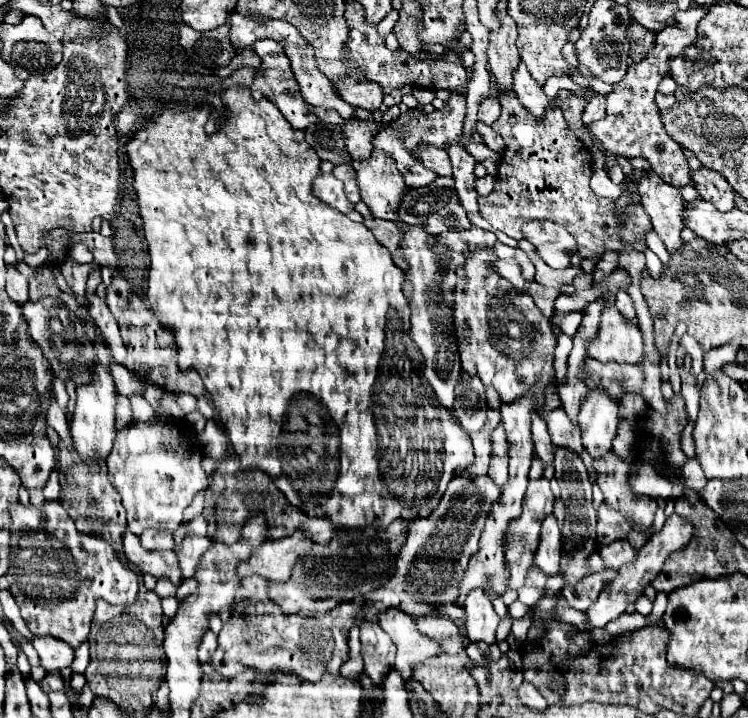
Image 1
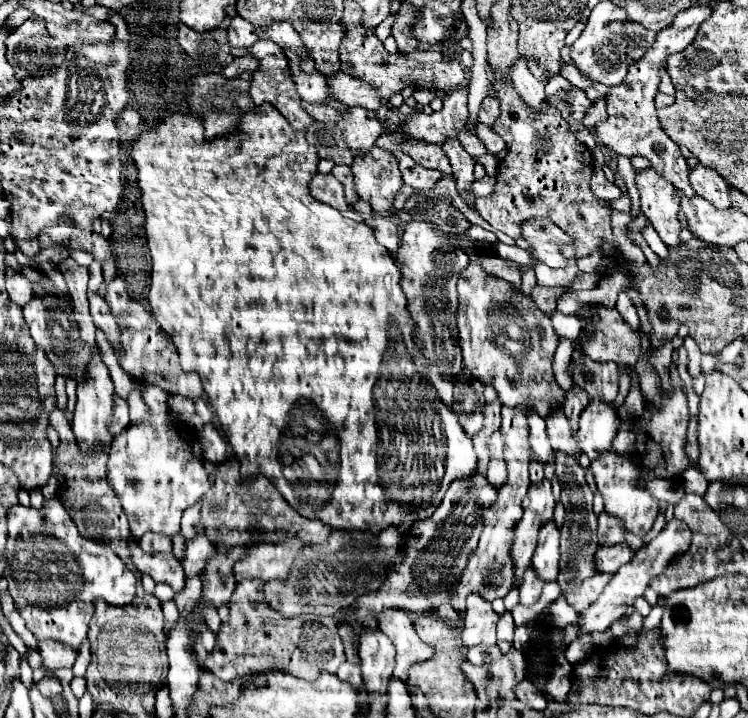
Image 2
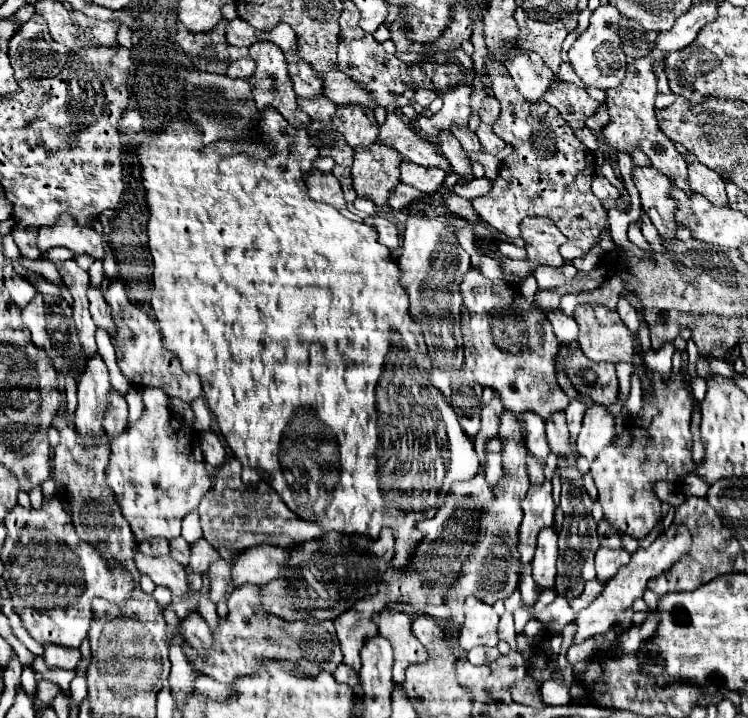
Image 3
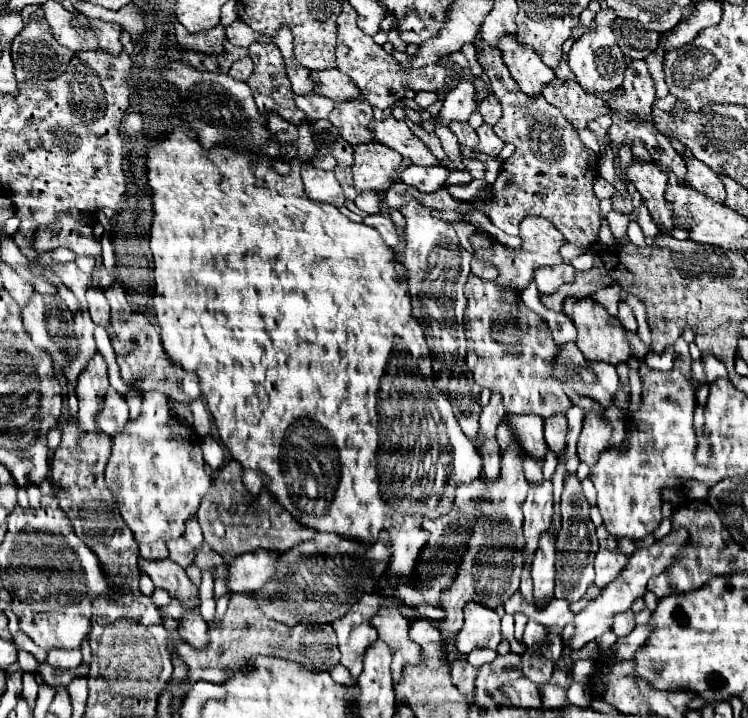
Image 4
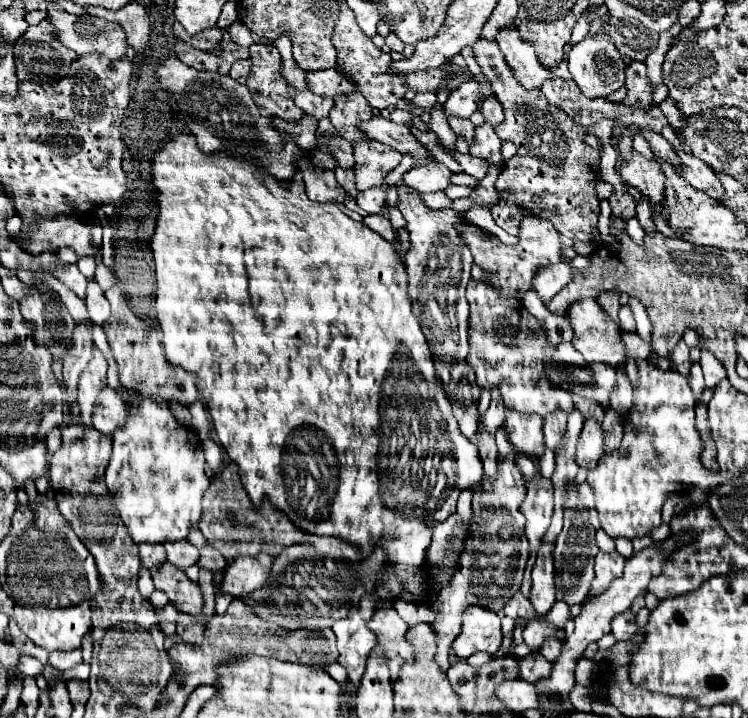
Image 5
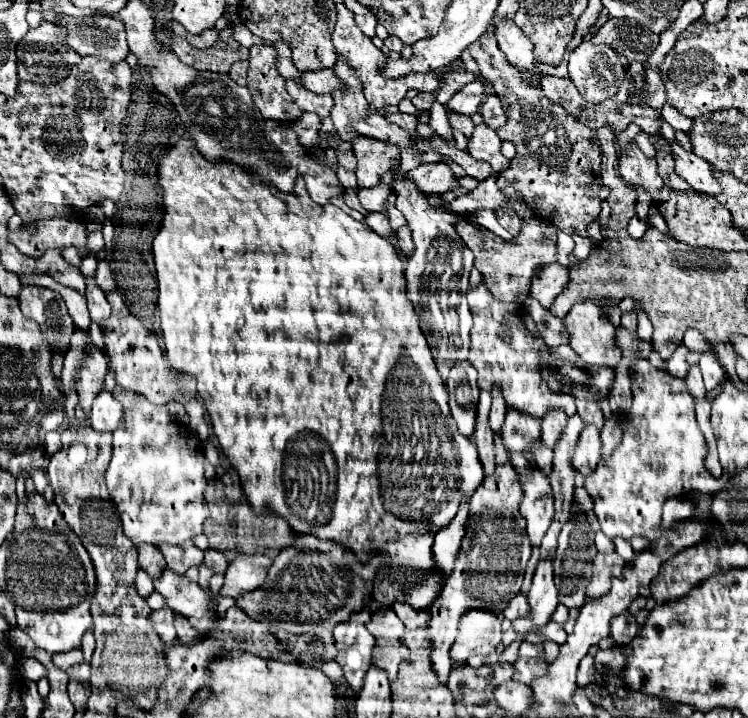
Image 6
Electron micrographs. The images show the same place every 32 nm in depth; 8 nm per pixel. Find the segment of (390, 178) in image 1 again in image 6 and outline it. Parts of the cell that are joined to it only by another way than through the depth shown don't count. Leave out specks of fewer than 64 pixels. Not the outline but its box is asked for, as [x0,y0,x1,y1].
[352,136,400,188]

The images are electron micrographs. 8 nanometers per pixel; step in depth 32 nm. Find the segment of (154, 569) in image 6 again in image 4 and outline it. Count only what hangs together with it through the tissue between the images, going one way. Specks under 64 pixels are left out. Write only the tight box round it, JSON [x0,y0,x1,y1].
[140,540,168,560]

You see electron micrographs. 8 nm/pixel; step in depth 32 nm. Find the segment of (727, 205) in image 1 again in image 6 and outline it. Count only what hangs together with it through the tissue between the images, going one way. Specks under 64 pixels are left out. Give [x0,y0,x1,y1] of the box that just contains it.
[672,142,722,196]

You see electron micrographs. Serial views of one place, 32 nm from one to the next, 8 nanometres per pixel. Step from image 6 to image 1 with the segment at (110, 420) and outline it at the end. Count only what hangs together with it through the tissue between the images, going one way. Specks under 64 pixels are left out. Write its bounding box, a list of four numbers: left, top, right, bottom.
[116,396,134,430]

